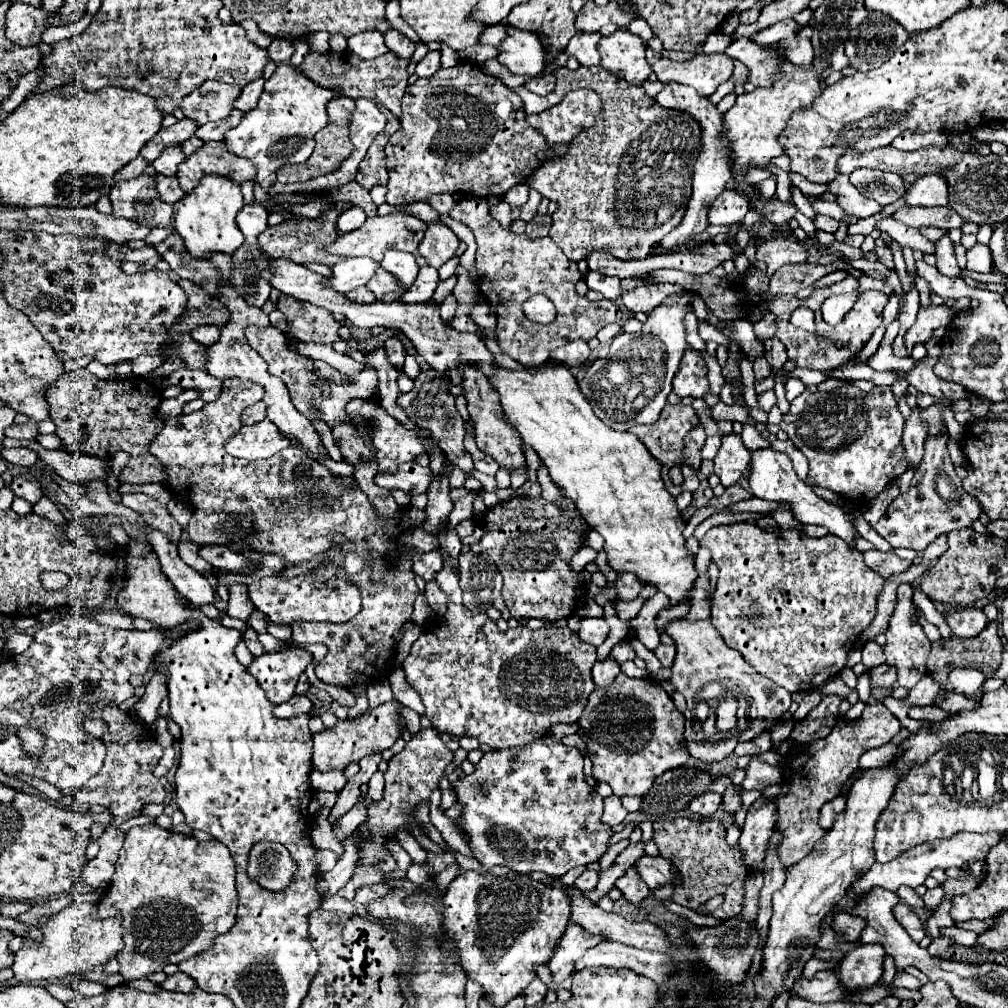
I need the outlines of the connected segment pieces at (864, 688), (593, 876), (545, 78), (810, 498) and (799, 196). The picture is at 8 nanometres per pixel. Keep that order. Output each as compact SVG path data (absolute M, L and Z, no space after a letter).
M864 671L862 677L858 677L858 685L856 685L856 691L858 691L862 703L868 703L868 697L870 697L870 691L872 691L872 685L870 683L872 683L870 671Z
M584 871L578 879L576 879L576 883L574 883L578 889L582 889L584 893L586 891L594 891L596 889L596 885L598 885L598 871Z
M546 73L542 77L536 77L536 79L530 79L524 83L524 87L532 93L538 93L538 95L548 95L550 91L554 91L554 83L556 83L556 77L552 73Z
M756 449L756 451L752 451L748 483L750 483L750 489L756 497L768 499L768 501L786 501L786 503L790 503L792 513L800 523L824 525L830 533L838 535L848 545L852 545L852 541L856 537L856 529L852 527L852 523L848 523L848 515L844 515L842 507L832 505L832 503L816 497L814 491L804 481L798 479L798 475L792 467L792 461L786 453L780 453L780 451L774 451L774 449Z
M790 187L790 191L792 191L792 197L796 199L796 207L798 207L798 211L802 211L806 217L810 217L810 219L814 219L814 215L816 215L816 211L810 207L810 203L808 203L808 199L806 199L806 195L798 189L798 187Z

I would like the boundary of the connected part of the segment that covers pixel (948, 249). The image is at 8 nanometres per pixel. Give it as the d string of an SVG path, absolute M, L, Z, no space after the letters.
M944 235L934 245L936 245L936 267L938 267L938 271L944 275L950 275L950 277L956 277L960 273L960 267L958 267L956 257L954 257L952 239L948 235Z

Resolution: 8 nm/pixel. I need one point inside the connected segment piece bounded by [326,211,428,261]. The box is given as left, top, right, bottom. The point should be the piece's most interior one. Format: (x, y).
(402, 231)

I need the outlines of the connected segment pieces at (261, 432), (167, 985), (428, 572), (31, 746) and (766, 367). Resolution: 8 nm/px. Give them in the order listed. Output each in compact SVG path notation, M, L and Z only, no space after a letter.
M264 419L250 427L242 427L232 437L232 441L228 441L228 453L232 457L244 457L248 461L268 459L286 447L290 447L290 439L284 437L278 427L270 423L270 419Z
M182 971L170 975L160 987L166 989L166 991L180 991L180 993L192 993L192 991L196 991L194 979L190 975L186 975L186 973L182 973Z
M438 549L428 551L428 553L418 553L418 555L414 555L412 561L414 561L414 565L412 565L414 573L426 581L432 581L436 571L440 571L440 567L442 567L442 555Z
M20 729L20 739L24 743L24 749L32 755L38 755L40 753L40 747L44 743L44 739L40 739L38 731L32 731L32 729Z
M764 356L753 360L753 371L757 380L771 376L772 374L772 368Z

